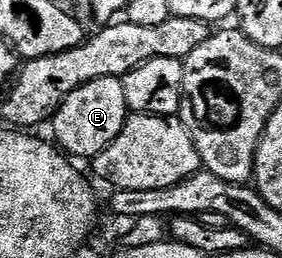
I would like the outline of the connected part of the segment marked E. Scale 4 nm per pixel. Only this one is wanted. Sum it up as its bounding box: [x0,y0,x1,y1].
[51,78,130,158]

